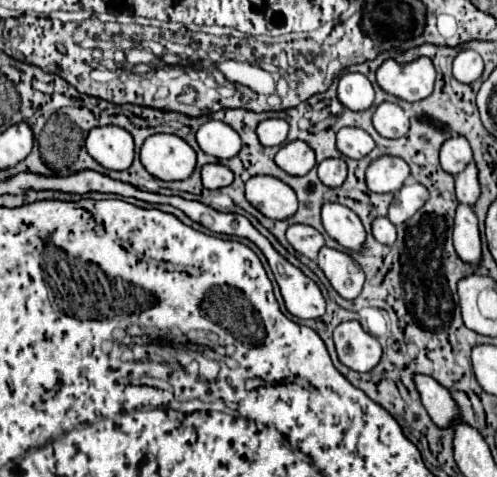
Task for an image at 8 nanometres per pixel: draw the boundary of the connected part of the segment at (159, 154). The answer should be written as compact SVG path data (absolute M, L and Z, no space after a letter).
M154 134L140 150L142 166L160 180L184 180L194 172L196 152L180 136Z

